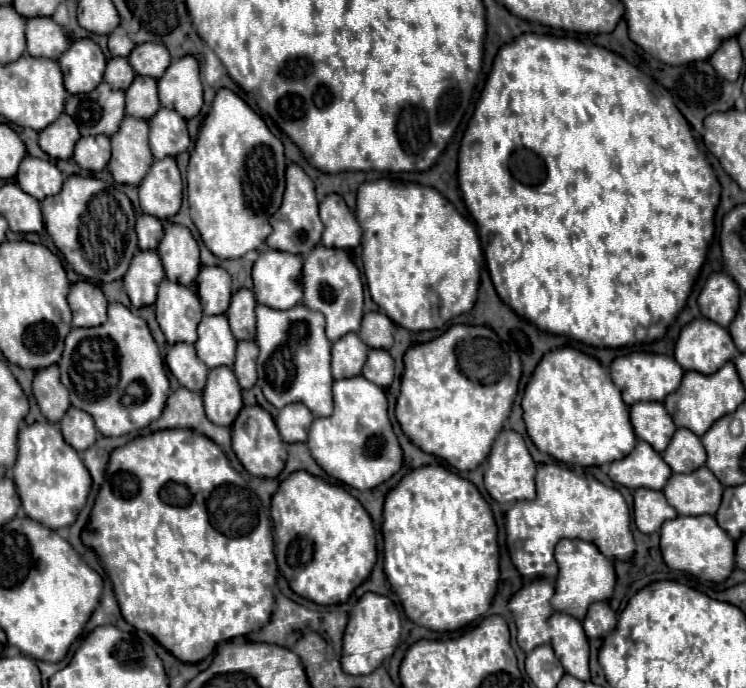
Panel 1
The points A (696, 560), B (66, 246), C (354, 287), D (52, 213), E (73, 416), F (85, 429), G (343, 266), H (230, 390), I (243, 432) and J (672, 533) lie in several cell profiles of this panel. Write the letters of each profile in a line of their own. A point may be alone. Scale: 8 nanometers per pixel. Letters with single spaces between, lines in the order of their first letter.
A J
B D
C G
E F
H
I

